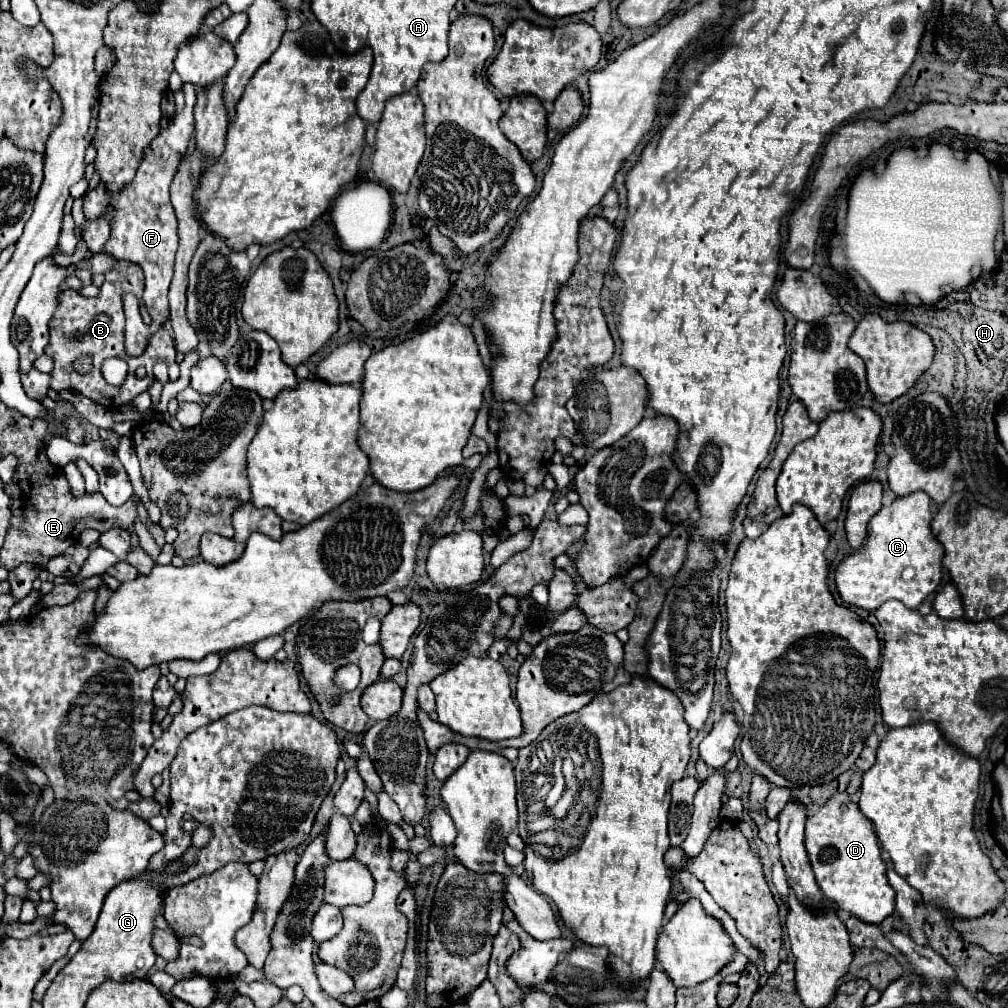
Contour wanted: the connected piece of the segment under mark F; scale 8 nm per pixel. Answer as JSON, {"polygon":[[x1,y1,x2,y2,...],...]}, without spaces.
{"polygon":[[183,85,183,95,185,95,185,109,181,113,177,113,169,127,163,129,147,147,145,151,145,159,137,169,135,179,119,193,109,197,105,187,99,185,97,189,93,189,91,193,85,195,85,217,87,219,95,219,95,215,103,215,107,205,113,205,117,215,111,223,111,237,105,245,103,251,115,255,117,259,125,259,131,263,137,263,143,273,145,273,145,307,153,319,151,329,159,327,165,323,165,319,169,317,169,303,167,303,167,291,169,291,169,283,173,277,173,263,175,263,175,253,177,253,177,219,175,219,175,211,169,199,169,187,171,181,177,173,177,165,181,161,181,157,185,155,191,135,193,135,193,107,197,103,197,87,191,85]]}

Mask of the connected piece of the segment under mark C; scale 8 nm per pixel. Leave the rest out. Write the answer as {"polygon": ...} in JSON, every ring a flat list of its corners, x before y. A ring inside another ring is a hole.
{"polygon":[[913,491,911,495,897,497,891,505,883,507,869,521,869,535,867,535,863,547,859,551,855,551,853,555,849,555,845,561,841,561,835,571,835,583,837,583,837,591,839,591,841,599,845,603,861,607,865,611,875,611,889,599,899,599,905,603,905,607,917,609,919,603,939,587,939,581,943,575,941,561,945,557,945,549,943,549,943,545,939,545,937,537,931,531,933,511,935,511,935,505,933,505,931,497,923,491]]}

